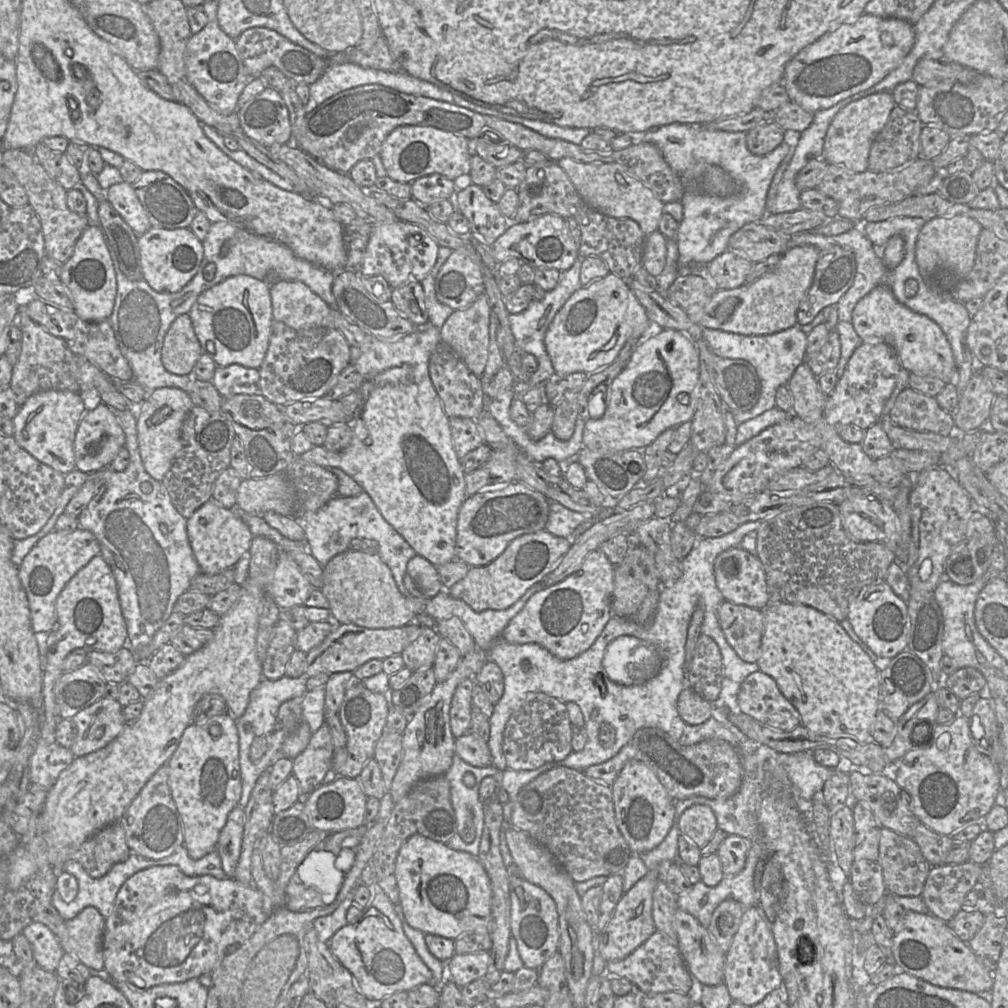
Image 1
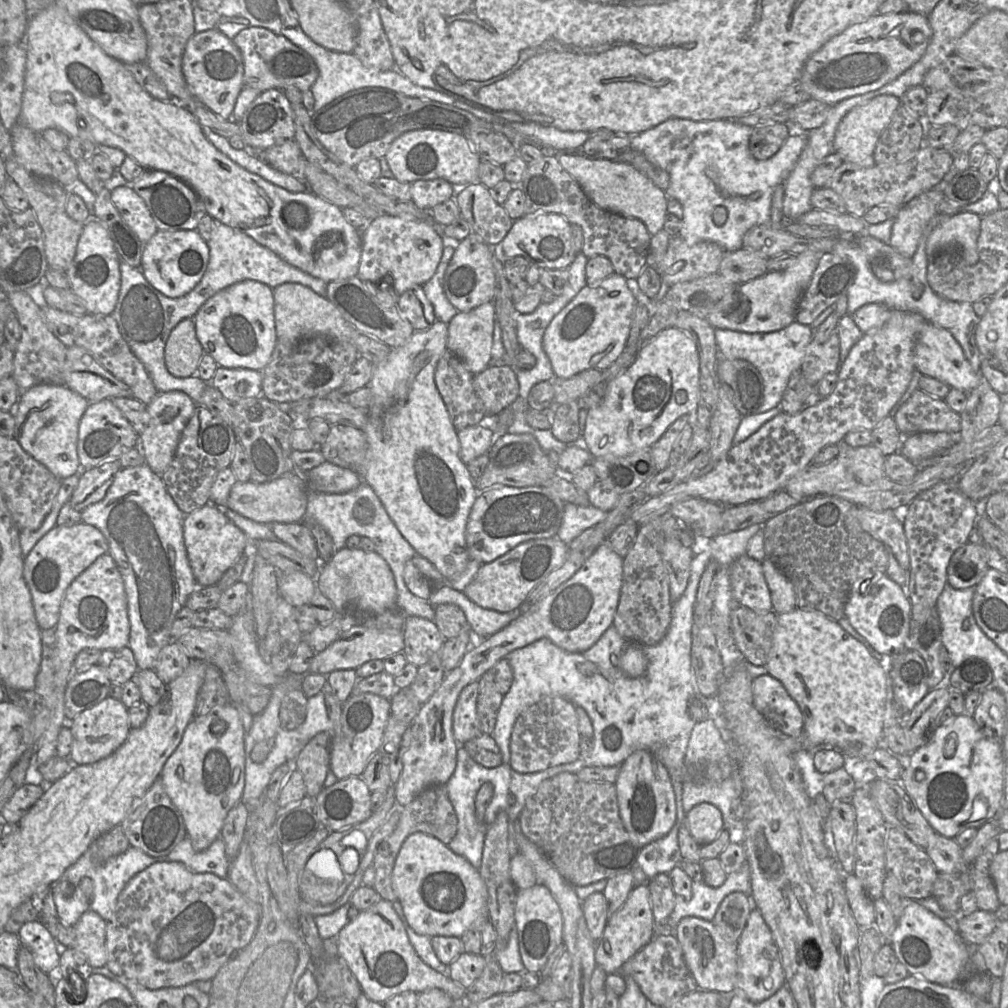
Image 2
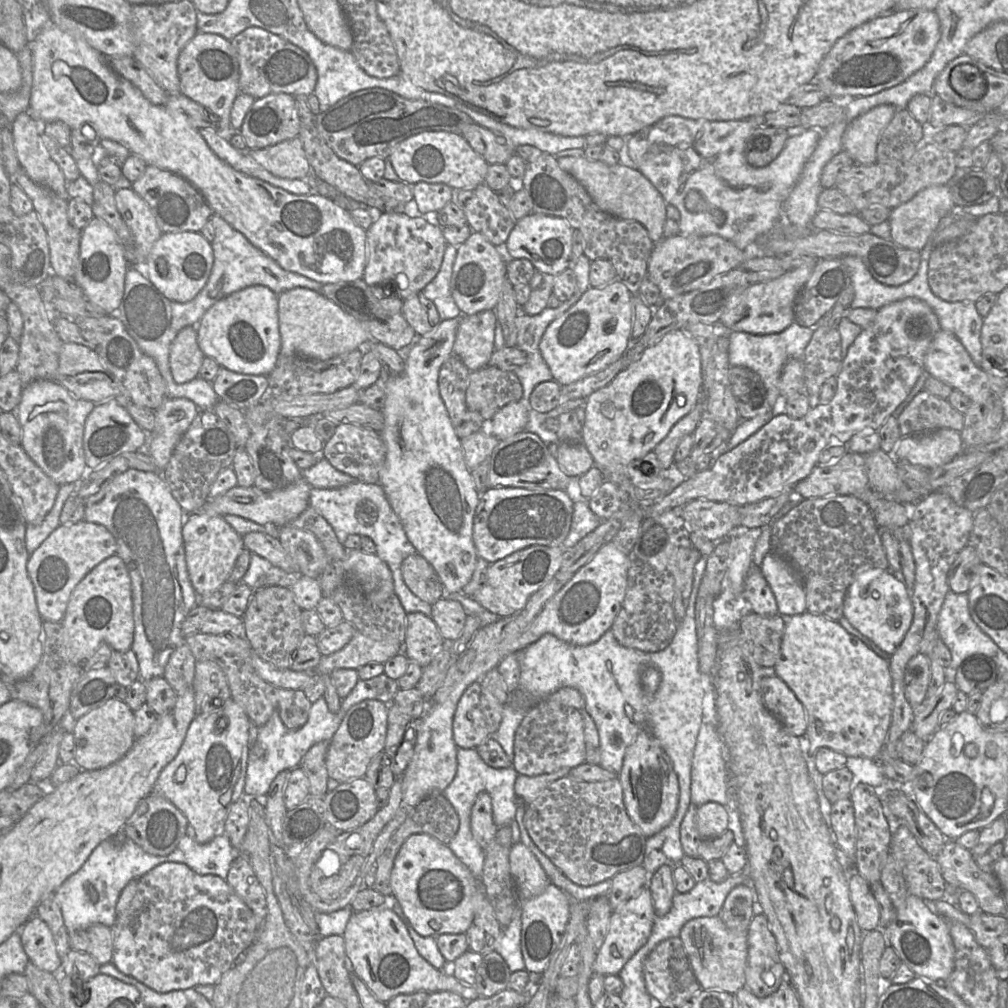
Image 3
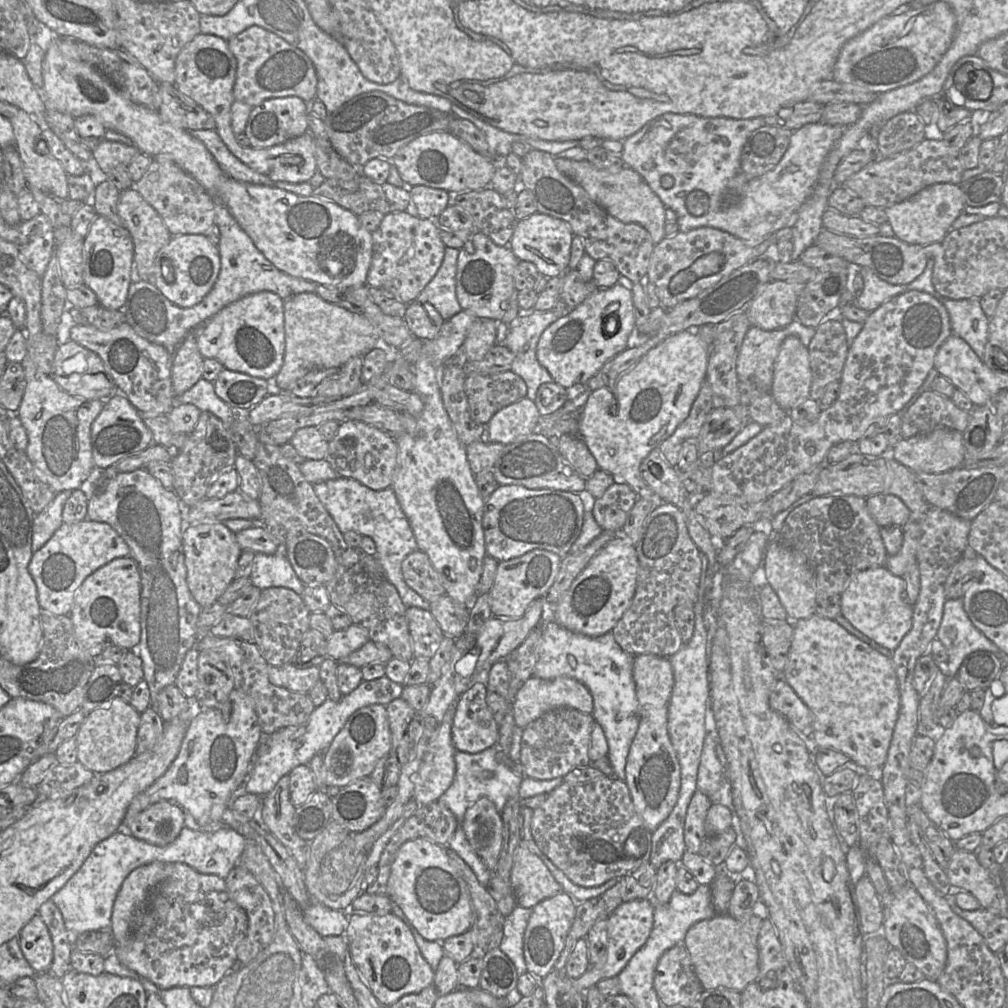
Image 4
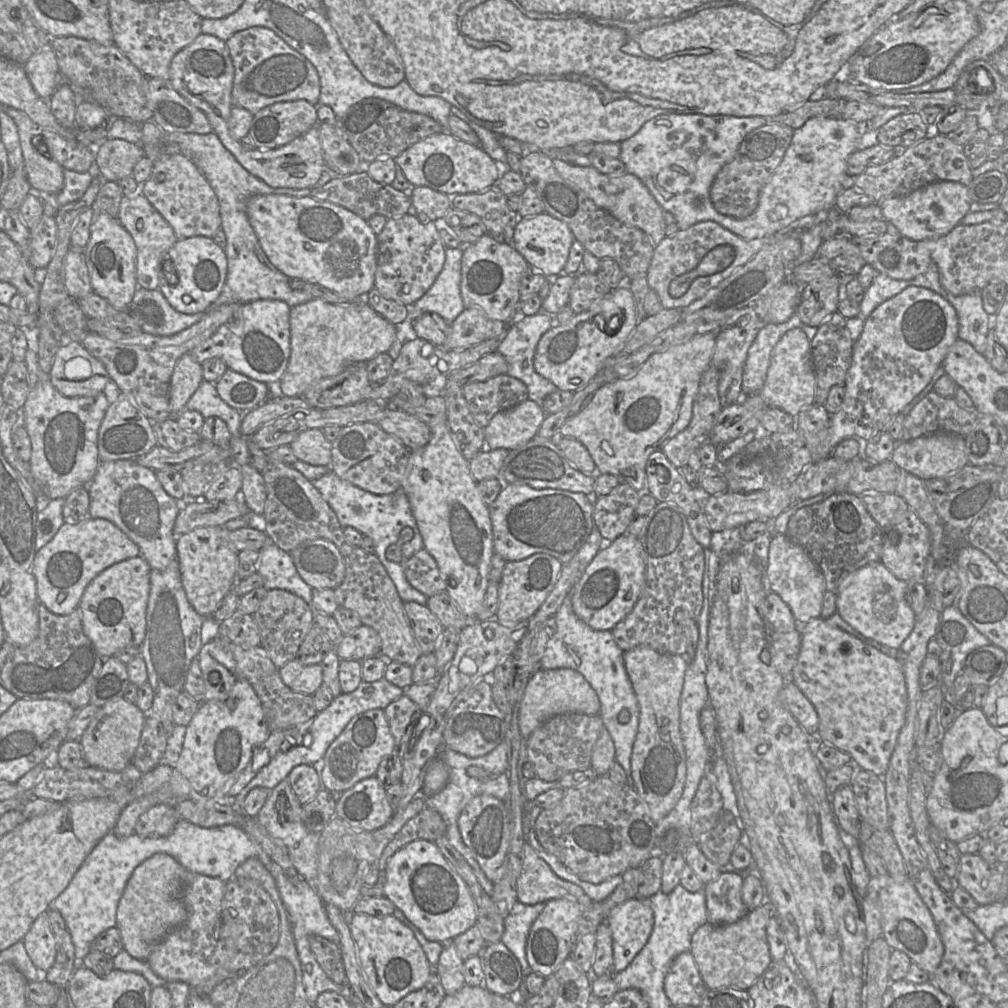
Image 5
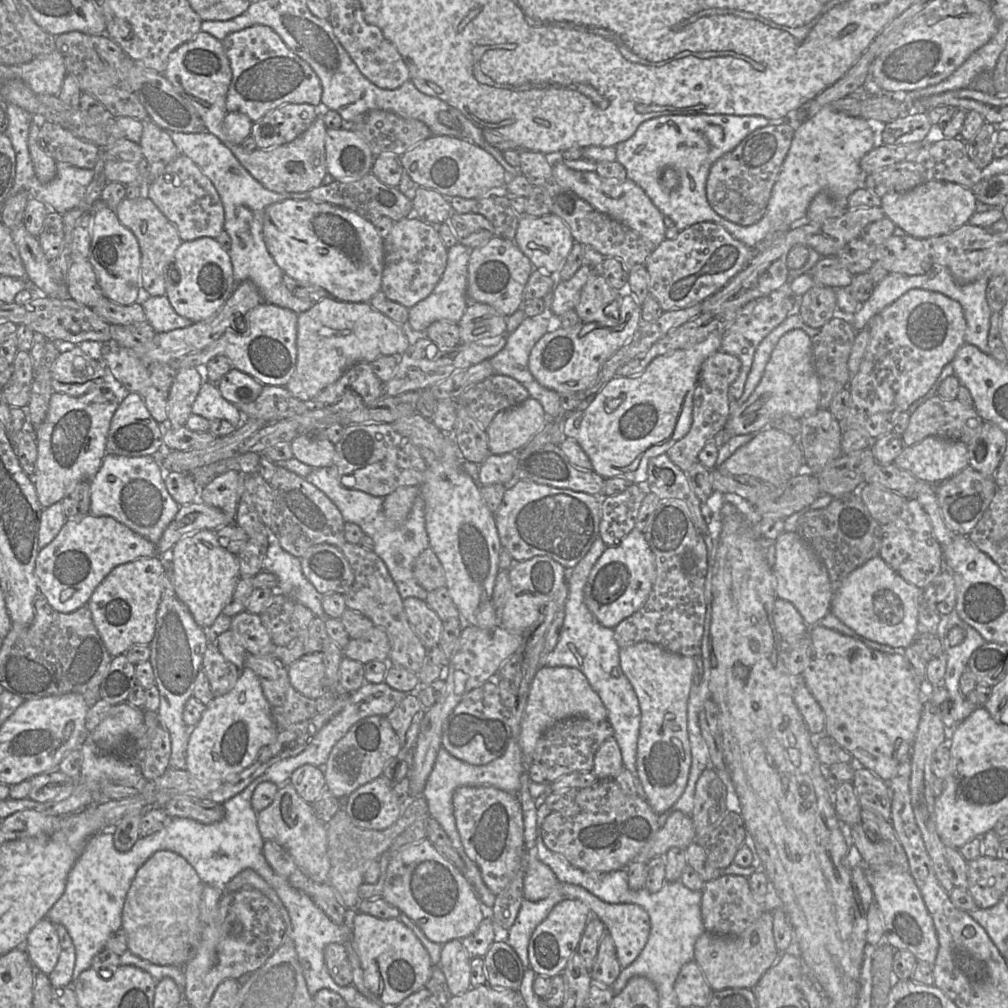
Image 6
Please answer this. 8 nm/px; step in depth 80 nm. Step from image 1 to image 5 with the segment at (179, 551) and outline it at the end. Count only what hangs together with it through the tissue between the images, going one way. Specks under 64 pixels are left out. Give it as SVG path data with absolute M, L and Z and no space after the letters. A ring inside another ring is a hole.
M133 459L101 461L96 474L91 480L89 515L92 518L104 518L116 524L140 548L141 555L150 566L150 594L146 612L146 634L140 648L140 656L146 662L148 683L153 691L150 713L163 725L167 736L167 747L160 764L175 767L182 751L186 726L175 727L172 719L172 704L184 691L184 683L192 660L199 655L204 644L219 636L221 622L212 617L199 615L190 604L184 590L179 568L176 540L173 529L179 508L176 499L169 495L150 468L136 463Z

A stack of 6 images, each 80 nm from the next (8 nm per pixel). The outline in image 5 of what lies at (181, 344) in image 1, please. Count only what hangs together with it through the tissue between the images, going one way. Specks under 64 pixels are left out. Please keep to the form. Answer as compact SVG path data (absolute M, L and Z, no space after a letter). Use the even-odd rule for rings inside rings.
M190 353L182 355L177 361L171 376L169 388L169 410L171 417L177 416L200 383L204 380L202 365L193 360Z

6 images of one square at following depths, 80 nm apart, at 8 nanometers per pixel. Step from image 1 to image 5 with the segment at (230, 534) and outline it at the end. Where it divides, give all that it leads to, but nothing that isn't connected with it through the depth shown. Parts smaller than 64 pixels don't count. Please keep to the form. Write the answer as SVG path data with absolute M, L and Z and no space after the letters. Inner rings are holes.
M202 526L177 537L176 547L181 581L195 611L209 617L238 580L238 551L231 544L223 526Z

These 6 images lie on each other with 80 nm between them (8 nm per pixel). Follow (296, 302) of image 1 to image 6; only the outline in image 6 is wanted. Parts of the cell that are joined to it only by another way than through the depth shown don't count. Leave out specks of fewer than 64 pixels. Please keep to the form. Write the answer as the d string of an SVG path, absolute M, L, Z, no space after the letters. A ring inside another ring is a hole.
M334 297L323 298L300 314L297 320L296 368L285 388L296 398L310 403L325 387L336 382L346 370L359 362L371 363L381 356L399 357L409 347L402 326L372 308L368 302L345 302Z

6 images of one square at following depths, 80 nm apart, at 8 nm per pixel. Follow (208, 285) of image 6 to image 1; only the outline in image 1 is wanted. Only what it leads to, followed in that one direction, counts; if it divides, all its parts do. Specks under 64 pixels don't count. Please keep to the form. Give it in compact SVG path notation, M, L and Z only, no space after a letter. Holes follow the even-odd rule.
M151 227L138 237L143 279L160 293L180 291L198 272L203 259L203 245L189 228Z

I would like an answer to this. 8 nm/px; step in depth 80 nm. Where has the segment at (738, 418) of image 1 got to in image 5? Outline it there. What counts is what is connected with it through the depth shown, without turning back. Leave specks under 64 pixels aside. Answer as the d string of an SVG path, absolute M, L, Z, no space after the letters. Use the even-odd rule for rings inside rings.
M798 314L780 324L766 324L751 344L742 374L742 398L758 393L764 386L770 365L772 351L779 339L793 328L802 329L809 341L816 335L818 328L805 325Z

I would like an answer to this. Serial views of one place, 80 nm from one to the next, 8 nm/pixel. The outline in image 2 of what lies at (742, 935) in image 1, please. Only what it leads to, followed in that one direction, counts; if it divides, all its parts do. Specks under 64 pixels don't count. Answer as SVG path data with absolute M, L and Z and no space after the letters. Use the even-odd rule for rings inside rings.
M757 908L751 910L737 941L737 954L736 989L743 991L749 1001L760 1003L785 985L785 975L780 961L779 949L770 928Z

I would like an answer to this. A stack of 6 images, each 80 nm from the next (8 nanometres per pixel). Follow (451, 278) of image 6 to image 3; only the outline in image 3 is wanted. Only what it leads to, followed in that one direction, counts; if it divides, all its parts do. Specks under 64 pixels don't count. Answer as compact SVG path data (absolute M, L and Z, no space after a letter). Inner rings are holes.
M446 245L439 272L421 291L424 297L434 303L439 317L443 321L458 318L462 315L454 301L450 288L453 265L457 256L457 247Z

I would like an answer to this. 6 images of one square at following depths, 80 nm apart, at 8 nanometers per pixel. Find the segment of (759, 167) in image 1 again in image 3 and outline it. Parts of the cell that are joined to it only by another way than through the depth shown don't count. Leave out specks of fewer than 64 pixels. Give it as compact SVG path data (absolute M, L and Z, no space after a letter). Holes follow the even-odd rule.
M668 116L626 138L626 150L634 163L634 168L653 184L666 204L679 210L680 235L684 237L717 235L741 251L753 251L757 240L767 234L775 222L784 216L784 203L821 137L821 131L818 129L798 129L793 133L789 132L789 138L779 156L766 167L754 168L745 159L745 147L747 139L756 128L758 127L748 120L708 121ZM691 190L701 193L711 209L720 209L725 213L726 221L722 226L713 221L709 212L691 213L686 209L685 198Z

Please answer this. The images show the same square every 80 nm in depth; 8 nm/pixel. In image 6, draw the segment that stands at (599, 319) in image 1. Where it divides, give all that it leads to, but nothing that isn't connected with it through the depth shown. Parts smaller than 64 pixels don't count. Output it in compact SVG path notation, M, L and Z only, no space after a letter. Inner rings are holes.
M627 291L622 293L619 306L619 325L616 327L604 327L597 323L580 322L574 327L560 327L554 331L545 333L532 348L528 369L533 377L544 387L561 394L583 392L589 388L598 376L601 366L612 357L634 335L641 324L641 305Z

